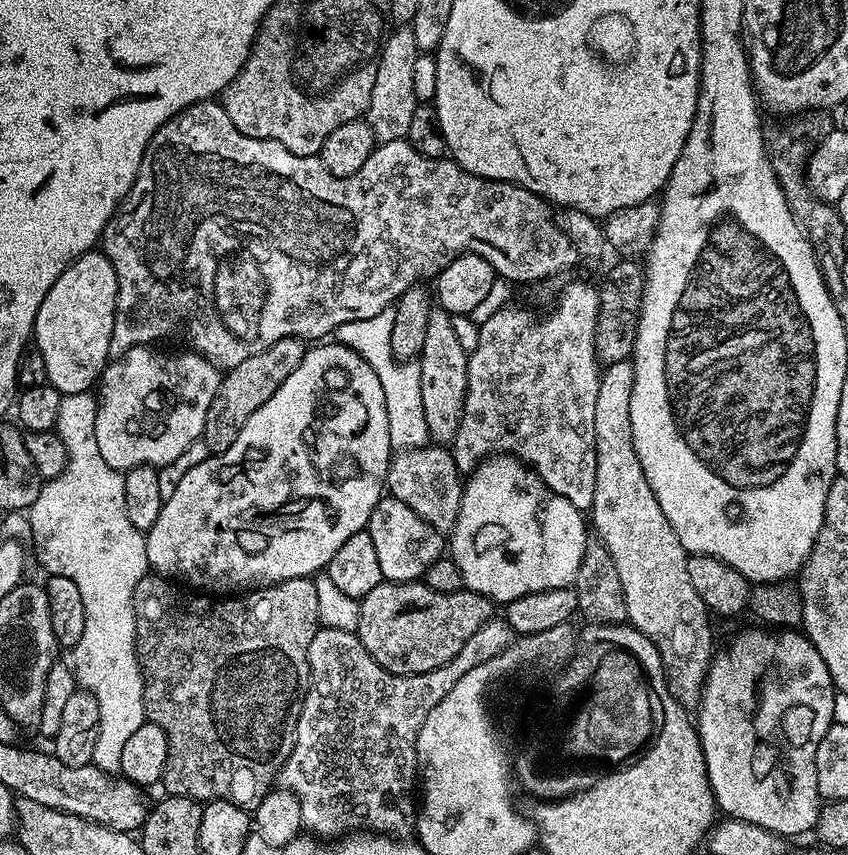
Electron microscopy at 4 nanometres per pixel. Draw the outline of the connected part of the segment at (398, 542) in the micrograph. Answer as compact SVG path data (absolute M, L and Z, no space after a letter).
M391 494L381 496L380 501L368 519L367 532L374 541L378 563L382 565L385 581L393 584L410 584L419 581L434 561L441 559L446 552L445 537L430 522L418 518L406 502L400 502Z

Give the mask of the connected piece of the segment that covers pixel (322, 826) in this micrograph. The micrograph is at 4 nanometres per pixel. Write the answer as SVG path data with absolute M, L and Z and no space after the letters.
M493 618L470 634L462 650L446 666L413 676L399 676L378 666L355 632L321 626L308 651L308 685L302 697L302 711L296 717L296 745L278 777L279 783L284 783L281 785L300 800L301 825L316 838L339 838L361 830L382 836L411 837L418 815L418 800L412 797L412 791L418 788L416 743L426 714L454 690L454 682L462 674L502 654L513 639L511 626L503 619Z

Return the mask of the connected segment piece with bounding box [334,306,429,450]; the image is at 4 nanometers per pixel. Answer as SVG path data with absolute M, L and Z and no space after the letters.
M395 307L374 314L374 318L346 322L338 326L334 333L337 344L353 348L378 374L382 382L382 394L386 394L386 422L390 422L390 442L393 449L422 448L429 443L426 414L422 408L422 386L420 385L420 366L416 362L401 362L390 348L390 330L394 330Z

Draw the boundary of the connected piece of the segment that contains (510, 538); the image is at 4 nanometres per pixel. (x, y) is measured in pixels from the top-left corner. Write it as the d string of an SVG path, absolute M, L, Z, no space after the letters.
M493 454L487 460L481 460L480 465L463 481L463 485L464 493L462 502L458 506L458 518L450 533L450 558L458 566L458 570L462 570L464 588L467 591L477 592L497 605L506 606L510 602L514 602L514 598L522 598L522 594L534 594L575 585L578 566L582 566L582 554L590 539L590 528L586 523L585 513L581 509L575 508L566 498L551 492L546 486L546 482L542 482L542 478L535 470L511 454Z

